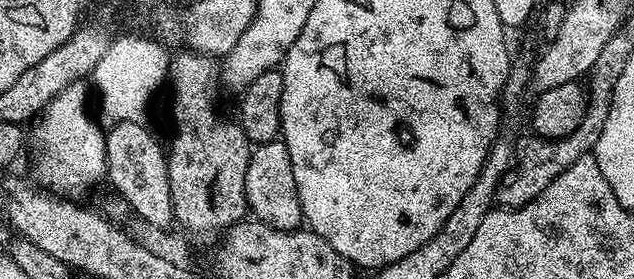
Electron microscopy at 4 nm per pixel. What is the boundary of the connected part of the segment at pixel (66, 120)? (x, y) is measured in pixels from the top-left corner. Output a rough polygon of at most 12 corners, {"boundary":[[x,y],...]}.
{"boundary":[[82,82],[33,123],[37,181],[78,194],[106,178],[106,134]]}

